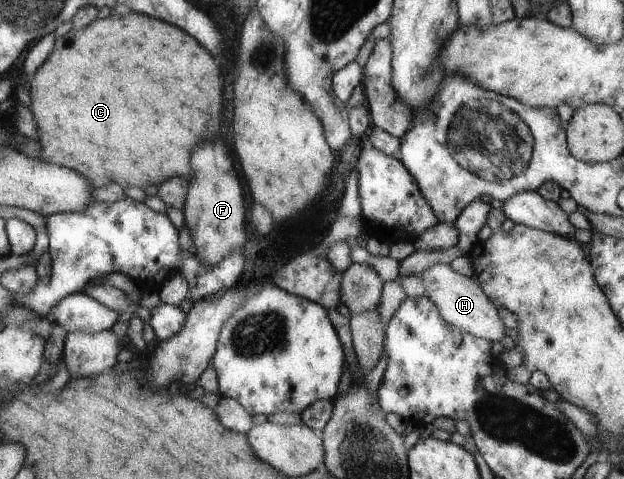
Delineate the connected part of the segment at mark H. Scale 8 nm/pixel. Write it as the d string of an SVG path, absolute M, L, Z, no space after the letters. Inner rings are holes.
M432 265L422 272L426 287L426 298L440 311L442 318L456 328L493 342L501 342L506 336L506 325L500 318L498 307L486 296L474 277L470 278L454 271L450 265Z

